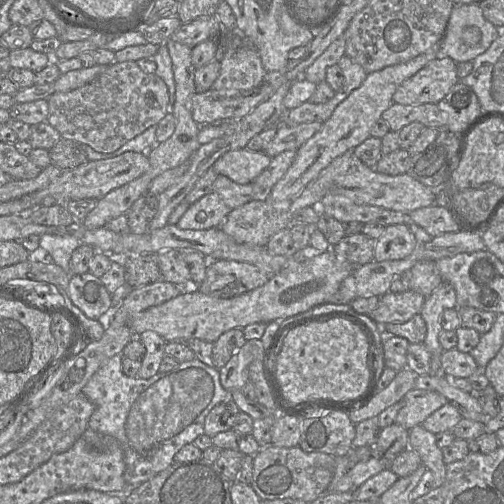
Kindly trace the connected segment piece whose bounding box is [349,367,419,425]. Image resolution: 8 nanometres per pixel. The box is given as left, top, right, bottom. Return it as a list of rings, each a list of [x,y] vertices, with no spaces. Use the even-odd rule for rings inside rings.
[[[407,367],[398,371],[393,381],[383,390],[377,391],[368,405],[349,414],[350,420],[356,425],[363,420],[378,417],[382,411],[401,401],[408,391],[415,388],[417,376],[419,375]]]

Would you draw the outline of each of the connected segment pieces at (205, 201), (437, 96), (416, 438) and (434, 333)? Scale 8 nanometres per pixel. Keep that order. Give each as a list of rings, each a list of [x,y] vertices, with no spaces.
[[[212,190],[188,206],[176,225],[181,229],[206,230],[220,227],[229,208]]]
[[[439,45],[438,57],[402,82],[393,95],[393,102],[402,105],[437,105],[459,80],[457,62],[442,55]]]
[[[422,425],[414,426],[409,430],[409,448],[419,455],[425,467],[433,473],[433,488],[441,487],[446,479],[446,464],[442,450],[436,444],[435,434]]]
[[[442,281],[441,284],[426,297],[420,311],[427,326],[424,345],[431,354],[431,373],[441,372],[442,346],[439,343],[439,334],[443,330],[441,316],[446,309],[457,308],[456,293],[451,284]]]

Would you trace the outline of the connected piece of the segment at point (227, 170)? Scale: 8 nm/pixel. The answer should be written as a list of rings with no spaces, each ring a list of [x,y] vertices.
[[[243,148],[226,152],[211,167],[217,175],[226,176],[238,184],[247,184],[253,182],[270,161],[271,157],[264,151]]]

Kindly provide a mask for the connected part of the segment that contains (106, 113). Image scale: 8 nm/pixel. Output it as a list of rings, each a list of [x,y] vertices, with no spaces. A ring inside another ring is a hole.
[[[137,62],[107,64],[108,68],[87,84],[68,92],[55,92],[48,99],[47,122],[62,138],[86,144],[97,152],[112,153],[127,141],[165,117],[169,91],[155,74],[143,72]]]

